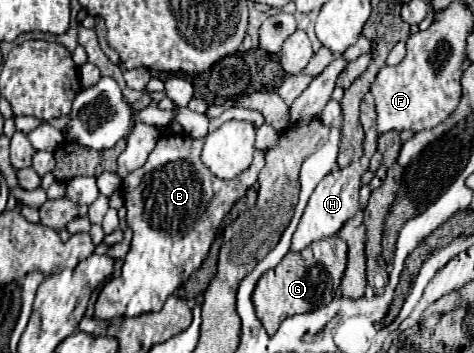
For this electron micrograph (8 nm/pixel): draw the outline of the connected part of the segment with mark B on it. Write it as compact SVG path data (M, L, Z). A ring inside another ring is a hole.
M164 133L158 139L158 145L152 149L148 161L142 169L136 169L122 181L122 197L126 201L126 223L132 227L134 237L128 255L124 257L122 273L120 277L114 277L106 281L102 287L94 317L100 321L110 321L114 317L136 317L150 311L160 311L162 303L168 295L172 295L204 261L208 255L208 249L216 237L216 229L224 215L232 209L232 205L246 195L246 191L256 183L260 169L264 167L264 151L254 153L252 165L242 171L238 177L230 181L216 179L208 167L200 161L200 149L202 149L202 137L192 139L180 133Z

